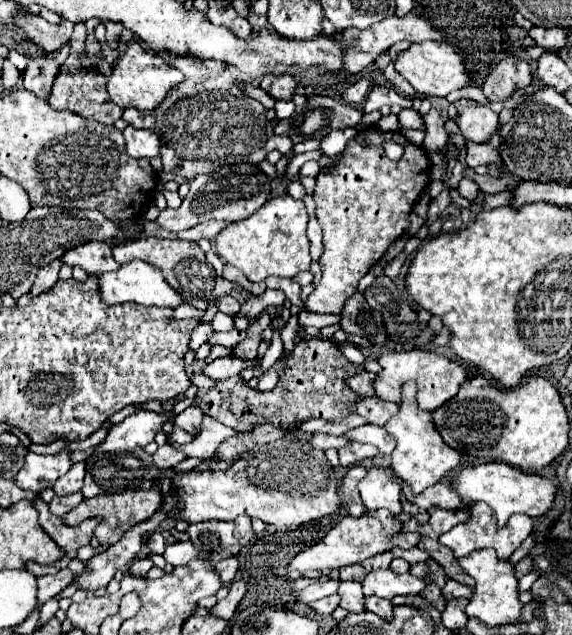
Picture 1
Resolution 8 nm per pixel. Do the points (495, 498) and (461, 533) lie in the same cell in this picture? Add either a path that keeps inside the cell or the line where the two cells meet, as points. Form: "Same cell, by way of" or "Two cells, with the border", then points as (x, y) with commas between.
Two cells, with the border (468, 508), (477, 503), (486, 503), (487, 507), (490, 507), (494, 513), (497, 527), (504, 527), (510, 516), (517, 513), (533, 517)

